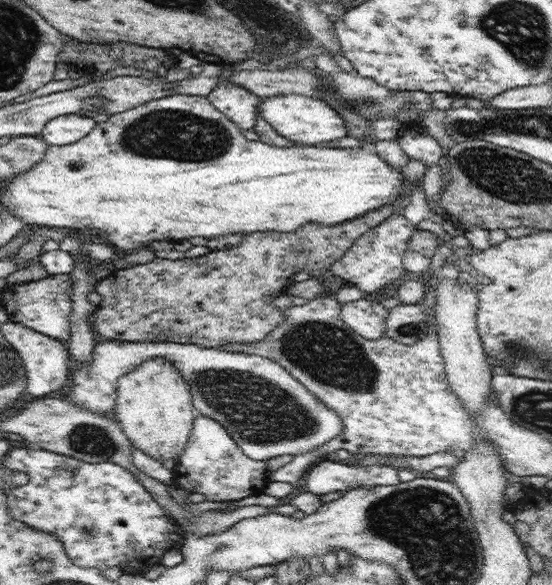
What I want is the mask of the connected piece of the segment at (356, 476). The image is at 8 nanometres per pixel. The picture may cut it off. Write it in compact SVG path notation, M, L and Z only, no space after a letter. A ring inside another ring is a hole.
M324 458L310 465L310 469L304 473L303 478L308 491L319 496L331 492L338 497L346 493L348 489L360 487L360 485L397 485L400 483L398 471L390 464L360 467Z

